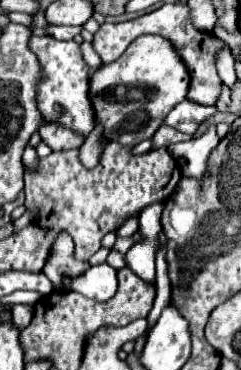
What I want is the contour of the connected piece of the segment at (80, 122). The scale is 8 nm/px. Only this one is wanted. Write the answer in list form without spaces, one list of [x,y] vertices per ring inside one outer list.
[[[32,36],[30,48],[38,56],[44,76],[38,88],[38,108],[44,122],[56,120],[68,124],[68,128],[76,128],[82,136],[88,136],[96,126],[96,112],[90,102],[90,68],[82,58],[80,46],[74,40],[62,42],[52,36]]]

